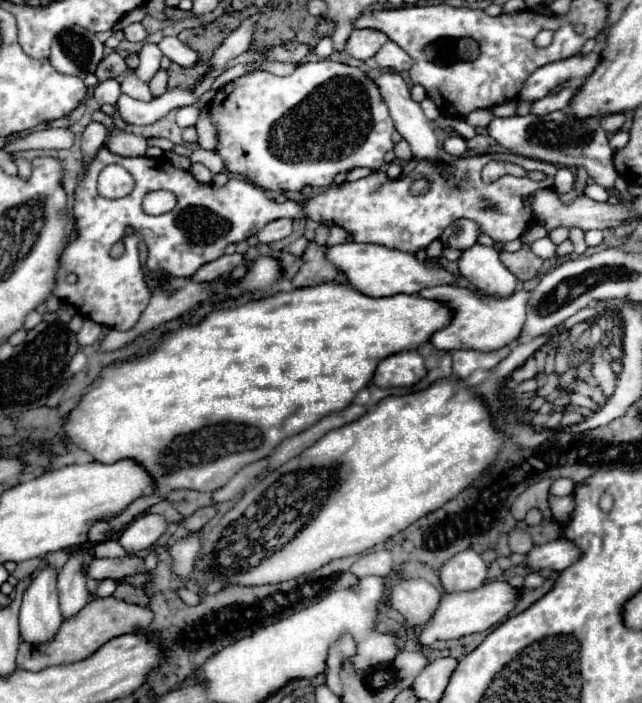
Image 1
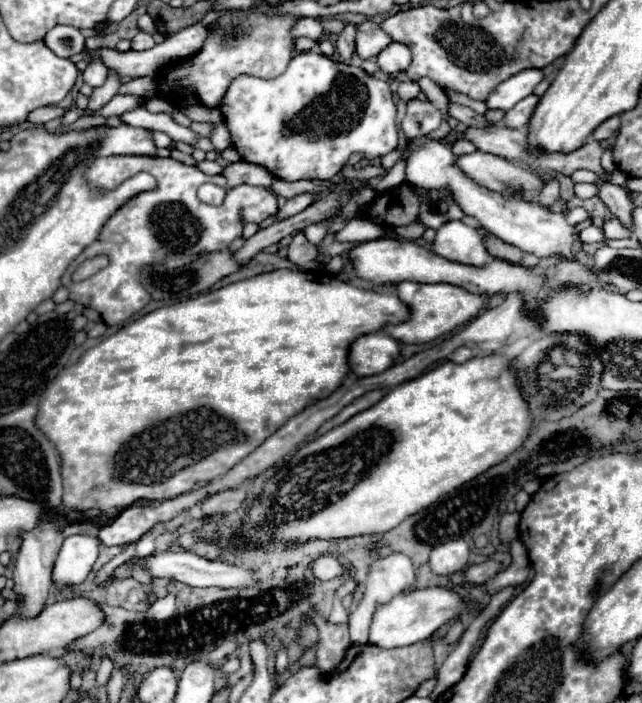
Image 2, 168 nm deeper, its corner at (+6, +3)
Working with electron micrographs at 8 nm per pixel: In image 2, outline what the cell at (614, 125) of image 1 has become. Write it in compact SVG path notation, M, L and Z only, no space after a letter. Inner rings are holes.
M612 116L612 118L608 118L608 120L604 120L594 132L592 132L592 138L594 140L606 140L606 138L610 138L616 130L618 130L618 126L620 126L620 118L618 116Z

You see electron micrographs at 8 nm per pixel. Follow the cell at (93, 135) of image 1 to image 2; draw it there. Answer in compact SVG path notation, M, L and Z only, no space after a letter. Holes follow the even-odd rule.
M110 74L108 80L106 80L106 84L94 90L94 94L90 98L90 104L88 104L88 114L94 116L102 106L106 106L112 100L112 96L118 92L118 88L120 88L118 76L116 74Z

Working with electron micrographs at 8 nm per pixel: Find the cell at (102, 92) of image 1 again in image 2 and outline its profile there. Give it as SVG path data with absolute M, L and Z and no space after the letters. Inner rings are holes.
M92 62L84 70L84 82L90 84L92 88L100 88L100 84L104 84L106 78L108 78L108 68L102 62Z

